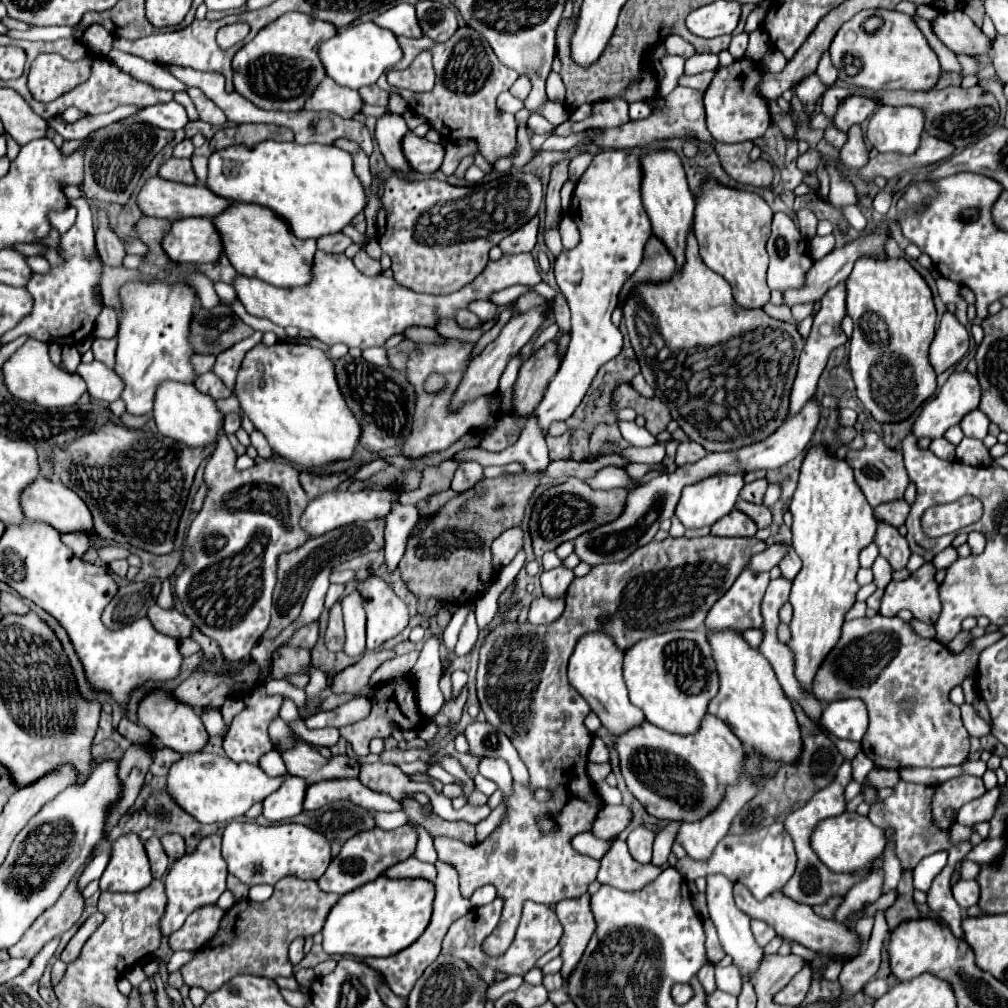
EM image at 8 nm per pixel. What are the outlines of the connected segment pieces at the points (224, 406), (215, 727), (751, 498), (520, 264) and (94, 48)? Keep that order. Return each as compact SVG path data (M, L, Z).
M230 396L230 398L226 398L226 400L218 400L218 402L216 402L216 406L218 406L218 410L220 410L220 412L224 412L224 416L226 416L226 414L230 414L230 412L240 414L240 406L238 406L238 400L236 400L234 396Z
M202 709L200 717L207 732L216 734L220 737L224 736L226 725L220 711L218 710L206 711Z
M764 478L760 480L754 480L750 484L746 484L740 492L740 498L746 500L746 502L752 502L752 504L762 504L762 498L764 498L764 492L768 488L768 482Z
M318 250L314 254L312 280L304 286L276 288L264 280L248 276L236 276L232 280L232 286L246 312L252 316L268 318L282 328L296 326L302 332L308 332L330 346L342 342L348 348L356 346L364 350L372 346L382 346L390 336L402 334L410 326L434 328L438 318L454 318L456 308L466 308L472 300L488 300L488 296L496 290L514 284L532 288L542 280L544 278L538 272L532 254L504 254L496 262L490 260L486 268L464 288L444 296L426 296L396 284L394 278L388 278L384 274L378 274L374 278L364 276L344 254L326 254Z
M92 24L82 36L82 44L96 56L108 56L112 50L112 34L106 32L100 24Z

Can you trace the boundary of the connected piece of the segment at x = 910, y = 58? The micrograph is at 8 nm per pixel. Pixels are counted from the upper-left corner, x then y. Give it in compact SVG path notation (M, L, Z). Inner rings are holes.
M864 10L848 20L830 44L830 56L838 70L838 78L848 86L864 90L932 90L940 80L940 62L934 50L928 46L924 34L912 22L910 16L896 10ZM880 16L884 24L874 32L864 32L864 20Z

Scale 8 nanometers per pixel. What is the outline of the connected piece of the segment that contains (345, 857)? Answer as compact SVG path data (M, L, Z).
M400 826L390 832L380 828L374 828L372 832L360 832L360 836L354 836L354 840L348 840L342 846L340 856L332 860L332 864L328 866L328 872L318 880L318 888L322 892L334 892L340 896L348 894L354 888L360 888L366 882L372 882L374 878L384 874L384 870L390 868L392 864L412 856L416 848L416 840L418 840L418 834L412 826Z

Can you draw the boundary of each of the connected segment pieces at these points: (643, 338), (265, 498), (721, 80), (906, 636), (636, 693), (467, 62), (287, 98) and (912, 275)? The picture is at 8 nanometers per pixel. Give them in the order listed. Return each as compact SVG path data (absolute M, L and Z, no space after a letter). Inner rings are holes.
M694 232L686 238L684 256L686 260L682 270L672 278L662 282L644 282L632 288L622 306L624 322L632 348L640 360L642 376L656 390L656 396L666 402L680 428L686 430L692 440L704 442L708 452L738 450L764 440L764 436L770 436L786 420L788 392L796 376L805 340L798 336L794 323L770 318L764 310L736 308L728 282L702 262Z
M220 428L220 440L212 452L206 470L204 482L208 494L202 510L192 520L182 552L184 570L174 578L174 598L182 604L184 616L188 616L194 626L216 640L222 648L226 660L242 660L250 654L252 646L260 640L270 622L272 608L272 590L276 586L276 564L278 556L300 548L310 536L300 526L300 516L306 510L310 498L298 482L300 470L286 462L266 460L248 470L236 470L236 452L232 450L224 428ZM206 536L216 536L222 540L220 548L206 548Z
M748 58L736 60L728 68L716 70L712 84L704 92L706 124L714 140L722 144L736 144L736 142L756 140L766 132L766 128L770 126L770 112L768 112L768 102L762 100L756 92L760 76L762 76L760 66Z
M880 614L868 618L858 618L852 622L844 622L840 642L824 660L820 672L814 680L814 696L820 702L834 702L842 698L860 698L868 706L870 726L862 740L862 750L870 756L878 768L908 768L908 766L926 766L926 768L940 768L940 766L960 766L970 750L970 738L960 718L960 706L950 702L950 690L960 686L976 668L978 656L984 648L998 642L1004 634L994 632L982 638L976 638L968 648L960 654L950 652L938 640L920 638L910 624L900 618L884 618Z
M704 630L664 632L638 640L624 652L622 672L630 702L644 712L648 722L674 734L696 732L708 710L708 700L718 690L718 676Z
M462 26L456 34L444 44L432 44L424 38L406 38L396 36L402 52L422 52L432 50L434 54L434 72L436 84L430 92L416 94L412 90L400 90L386 82L386 74L378 78L378 86L386 92L398 92L416 114L422 114L430 126L440 132L446 140L474 140L478 152L486 158L488 164L510 156L516 148L516 120L514 114L498 112L496 98L500 92L510 90L514 80L520 76L512 68L504 66L492 52L488 40L470 26Z
M298 12L280 16L272 24L264 26L254 40L244 44L234 54L232 58L234 90L262 110L282 112L302 110L304 100L310 96L312 88L316 88L316 84L320 84L320 80L326 78L316 48L334 34L336 26L324 20L316 20L312 16L304 16Z
M858 258L846 282L846 308L854 320L848 364L856 396L876 422L902 422L936 392L936 374L928 364L928 348L936 332L932 292L906 258Z

